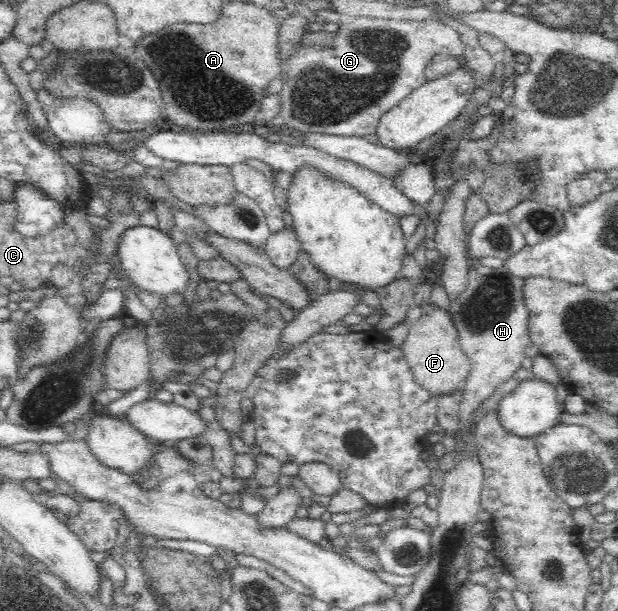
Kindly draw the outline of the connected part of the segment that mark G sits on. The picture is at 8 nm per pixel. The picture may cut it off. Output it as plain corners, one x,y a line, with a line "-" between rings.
357,17
350,24
339,24
338,30
332,33
332,42
324,44
324,46
304,46
301,45
295,50
284,62
284,70
281,75
282,88
278,92
278,101
280,101
279,115
283,118
286,130
294,130
299,132
318,132
322,134
336,134
338,136
348,137
365,137
376,132
376,124
384,112
390,110
392,106
398,104
400,100
404,100
414,89
422,86
427,78
425,77
425,66
429,65
434,57
438,55
450,55
460,58
464,54
464,43
460,40
460,35
453,28
446,26
440,21
434,19
427,20
409,20
407,19
384,19

